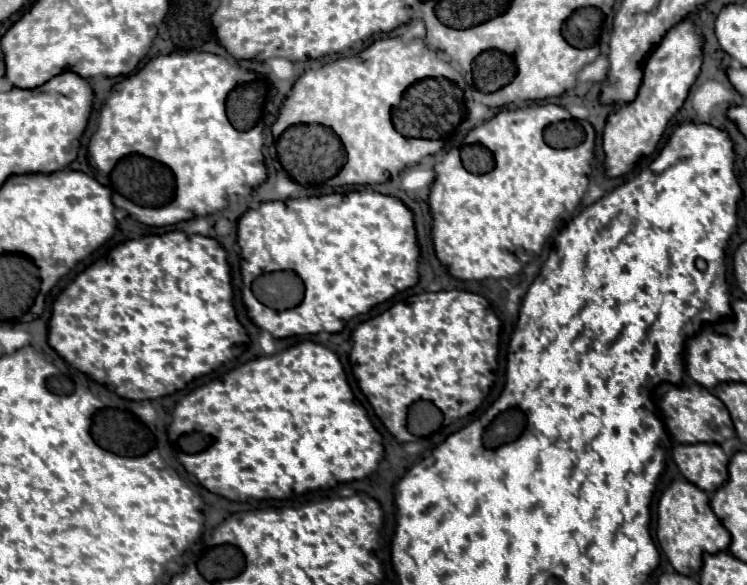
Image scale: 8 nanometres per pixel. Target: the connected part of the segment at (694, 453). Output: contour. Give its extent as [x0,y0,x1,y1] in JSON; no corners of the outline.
[672,443,728,493]

